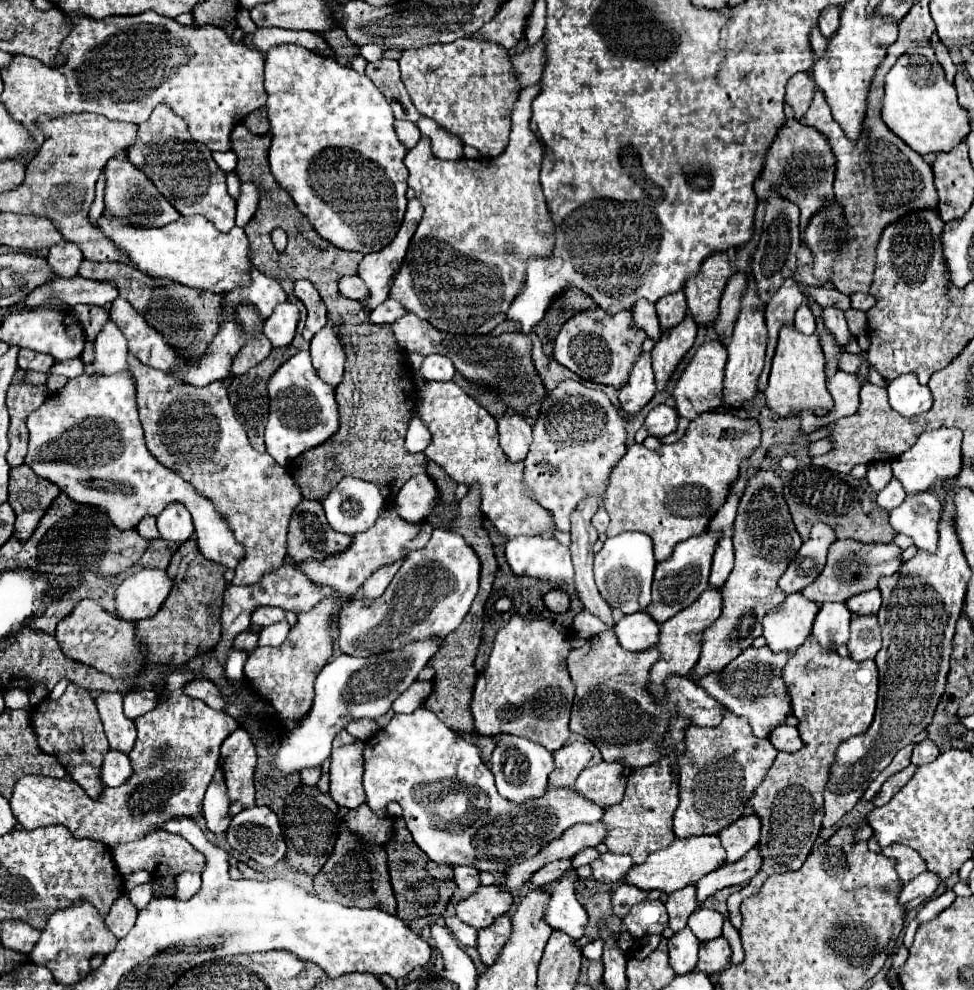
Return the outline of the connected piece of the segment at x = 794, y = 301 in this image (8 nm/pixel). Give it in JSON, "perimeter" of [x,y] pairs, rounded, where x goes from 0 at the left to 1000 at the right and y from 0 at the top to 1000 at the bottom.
{"perimeter":[[[812,280],[806,282],[802,292],[795,297],[792,304],[785,309],[785,325],[790,332],[790,346],[787,346],[787,361],[785,361],[785,371],[783,377],[779,379],[779,393],[787,391],[787,381],[790,381],[790,371],[792,371],[792,363],[796,357],[796,348],[798,348],[798,336],[804,328],[814,326],[816,314],[818,310],[826,304],[820,287]]]}

